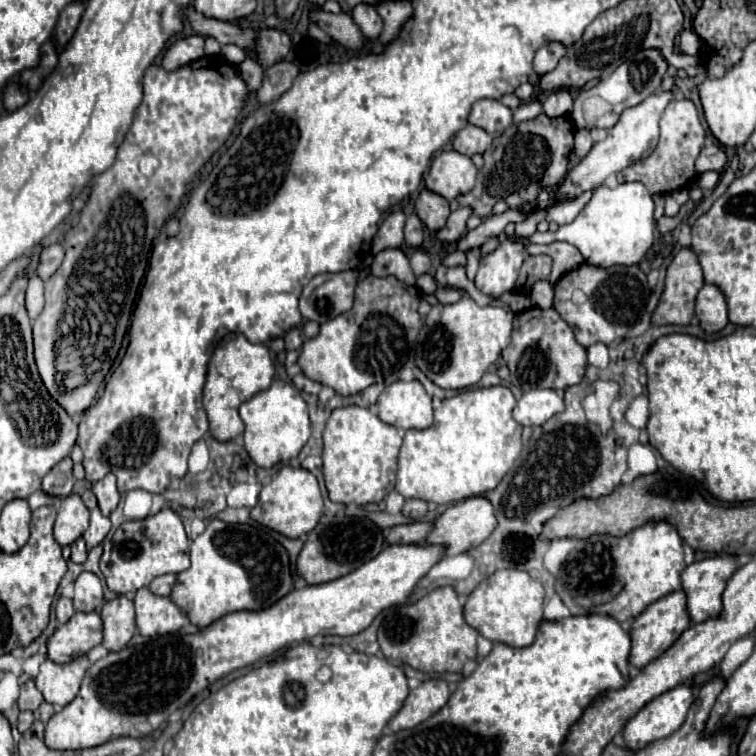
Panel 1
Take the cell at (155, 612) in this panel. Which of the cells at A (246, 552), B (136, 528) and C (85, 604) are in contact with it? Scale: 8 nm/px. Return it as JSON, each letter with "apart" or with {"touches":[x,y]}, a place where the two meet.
{"A":{"touches":[181,608]},"B":{"touches":[139,589]},"C":"apart"}

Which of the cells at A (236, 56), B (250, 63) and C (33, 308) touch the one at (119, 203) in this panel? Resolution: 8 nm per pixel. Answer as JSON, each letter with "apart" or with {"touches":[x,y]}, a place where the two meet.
{"A":{"touches":[227,61]},"B":{"touches":[242,81]},"C":{"touches":[43,302]}}

